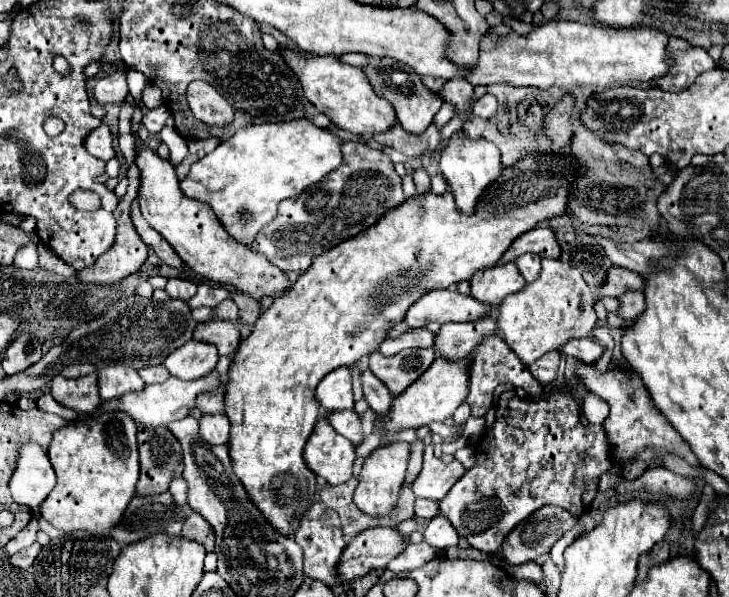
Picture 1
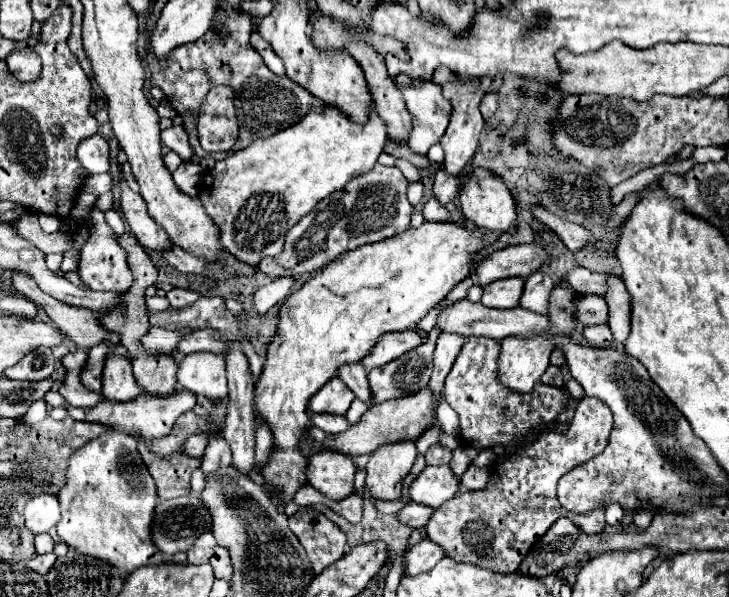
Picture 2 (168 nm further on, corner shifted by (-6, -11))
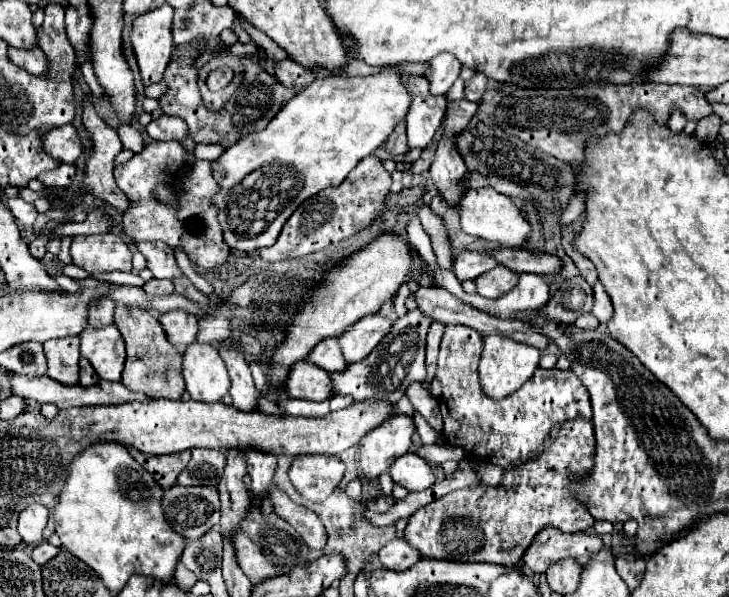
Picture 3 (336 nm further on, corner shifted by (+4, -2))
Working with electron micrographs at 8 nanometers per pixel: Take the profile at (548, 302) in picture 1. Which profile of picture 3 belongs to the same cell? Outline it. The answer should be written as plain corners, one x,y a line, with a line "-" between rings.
502,335
484,337
484,351
482,351
480,365
478,365
482,391
492,399
504,399
504,397
512,395
532,377
532,373
538,367
538,361
540,361
540,351
536,347
520,345

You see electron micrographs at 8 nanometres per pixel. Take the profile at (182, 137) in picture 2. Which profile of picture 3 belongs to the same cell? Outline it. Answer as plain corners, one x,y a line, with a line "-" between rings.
162,115
160,119
152,121
146,131
154,141
182,141
188,135
184,119
176,119
170,115

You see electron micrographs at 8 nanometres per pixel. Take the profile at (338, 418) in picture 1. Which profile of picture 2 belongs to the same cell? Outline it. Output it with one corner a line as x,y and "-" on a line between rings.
312,414
312,424
324,430
326,434
340,434
350,426
344,416
332,416
332,414

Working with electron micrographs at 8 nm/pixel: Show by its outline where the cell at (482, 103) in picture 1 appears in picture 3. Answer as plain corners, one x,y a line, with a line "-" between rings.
476,73
470,81
466,81
466,91
464,91
464,97
468,101
480,101
480,97
484,95
486,91
486,75
482,73

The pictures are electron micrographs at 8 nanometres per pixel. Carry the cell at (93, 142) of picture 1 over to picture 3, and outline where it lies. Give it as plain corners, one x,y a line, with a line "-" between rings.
62,125
46,131
42,135
42,147
52,159
58,159
60,163
74,163
82,153
80,137
72,125

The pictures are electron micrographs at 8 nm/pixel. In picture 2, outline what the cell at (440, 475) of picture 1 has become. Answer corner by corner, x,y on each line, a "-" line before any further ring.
450,464
426,466
410,486
410,496
414,502
440,508
444,502
458,494
460,478
452,472

